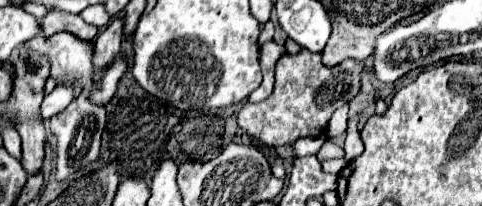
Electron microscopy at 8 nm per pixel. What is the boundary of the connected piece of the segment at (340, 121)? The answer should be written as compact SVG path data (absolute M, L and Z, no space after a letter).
M348 106L344 108L338 108L332 118L330 118L330 124L328 124L328 138L338 138L346 132L346 122L348 122Z

